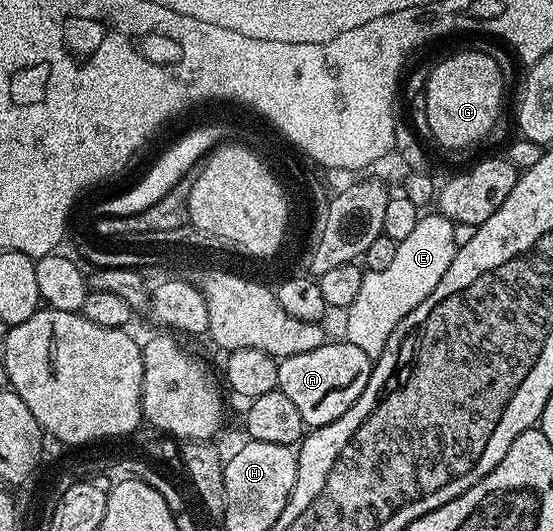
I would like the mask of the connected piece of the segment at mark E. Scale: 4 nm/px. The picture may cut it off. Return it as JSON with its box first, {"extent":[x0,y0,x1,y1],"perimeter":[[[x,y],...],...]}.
{"extent":[343,211,458,358],"perimeter":[[[428,211],[421,216],[418,223],[414,223],[414,231],[406,235],[406,239],[396,242],[396,252],[391,264],[383,271],[367,271],[366,277],[369,282],[358,291],[354,303],[343,314],[343,336],[354,347],[359,347],[367,357],[378,358],[386,347],[394,327],[438,287],[442,275],[446,275],[446,267],[454,259],[458,248],[456,241],[457,226],[451,219],[439,211]]]}

